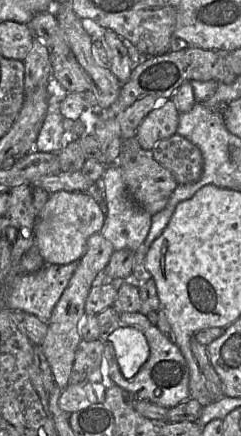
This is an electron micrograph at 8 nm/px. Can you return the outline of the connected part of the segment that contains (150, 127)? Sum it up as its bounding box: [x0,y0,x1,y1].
[136,99,179,151]

